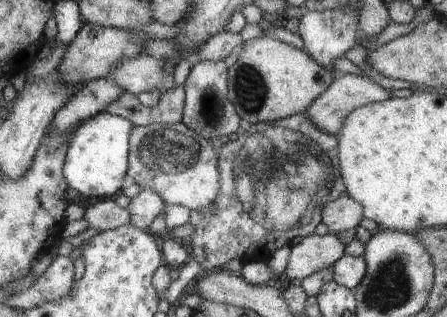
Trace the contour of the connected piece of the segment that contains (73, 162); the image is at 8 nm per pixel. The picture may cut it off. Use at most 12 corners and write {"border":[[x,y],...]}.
{"border":[[106,111],[73,132],[67,186],[110,199],[127,174],[133,126]]}

